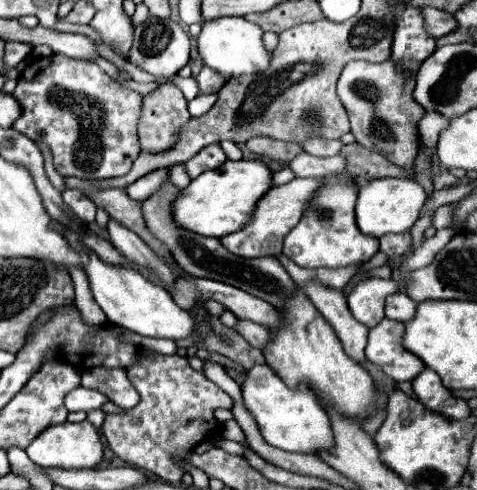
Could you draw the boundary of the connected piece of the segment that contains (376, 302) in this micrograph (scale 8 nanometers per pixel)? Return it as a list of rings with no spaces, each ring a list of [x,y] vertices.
[[[364,279],[348,295],[348,307],[352,315],[366,327],[374,327],[384,319],[386,297],[400,291],[400,283],[390,279]]]

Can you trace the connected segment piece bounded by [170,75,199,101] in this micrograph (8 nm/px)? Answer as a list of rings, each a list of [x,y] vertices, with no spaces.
[[[175,75],[170,83],[176,85],[184,95],[186,100],[190,101],[199,95],[198,85],[196,80],[191,76],[189,78],[182,78],[179,75]]]

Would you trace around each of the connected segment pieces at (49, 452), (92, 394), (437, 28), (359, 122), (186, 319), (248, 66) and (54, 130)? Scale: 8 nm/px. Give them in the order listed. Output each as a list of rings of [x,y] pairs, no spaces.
[[[86,419],[82,423],[62,423],[52,425],[42,431],[26,449],[28,457],[40,467],[60,467],[60,469],[92,469],[104,457],[104,447],[100,441],[98,429]]]
[[[76,387],[74,391],[70,391],[66,395],[66,409],[68,411],[94,411],[94,409],[102,409],[102,405],[108,403],[108,397],[104,397],[100,391],[92,391],[92,389],[84,389],[84,387]]]
[[[420,7],[420,11],[422,11],[422,17],[424,17],[424,29],[434,39],[458,29],[458,23],[450,13],[444,13],[444,11],[438,11],[438,9],[432,9],[432,7]]]
[[[390,59],[382,63],[352,61],[344,67],[344,73],[338,79],[338,97],[348,111],[356,141],[408,169],[414,165],[420,149],[418,123],[426,113],[420,105],[416,105],[412,91],[414,79],[400,73],[400,69]]]
[[[80,247],[80,251],[84,251],[88,255],[86,275],[88,275],[94,299],[100,305],[100,309],[106,313],[106,317],[112,325],[124,327],[142,337],[172,339],[172,341],[184,339],[194,331],[192,315],[188,311],[180,309],[174,303],[174,299],[168,295],[168,291],[164,291],[158,285],[152,285],[148,279],[144,279],[140,273],[136,273],[132,269],[114,267],[114,265],[100,261],[92,251],[88,251],[84,247]]]
[[[218,17],[202,25],[202,31],[196,41],[198,41],[198,51],[204,65],[208,65],[216,73],[220,73],[226,81],[230,81],[232,77],[264,73],[264,69],[268,69],[272,53],[264,49],[262,35],[264,31],[254,23],[246,21],[244,17]]]
[[[60,53],[36,57],[18,77],[12,95],[22,107],[12,129],[32,141],[42,141],[36,143],[44,155],[46,175],[61,193],[66,189],[66,175],[80,179],[120,177],[130,171],[140,153],[138,121],[144,97],[122,87],[92,61],[70,59]]]

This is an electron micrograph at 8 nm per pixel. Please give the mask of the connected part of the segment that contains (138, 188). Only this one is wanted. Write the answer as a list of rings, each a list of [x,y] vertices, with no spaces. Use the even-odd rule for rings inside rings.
[[[156,169],[144,177],[140,177],[136,183],[128,185],[126,187],[126,193],[132,197],[132,199],[138,199],[138,201],[144,201],[148,199],[152,193],[156,193],[156,189],[160,189],[160,185],[164,185],[164,181],[168,179],[168,171],[166,169]]]

